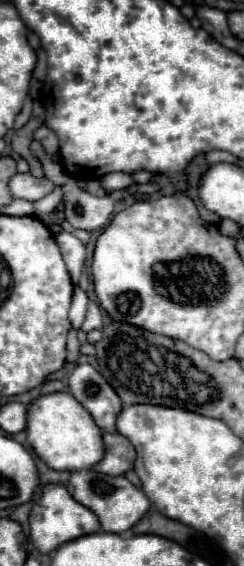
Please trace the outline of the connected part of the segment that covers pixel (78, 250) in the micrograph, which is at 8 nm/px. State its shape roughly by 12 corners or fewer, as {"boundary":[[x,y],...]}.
{"boundary":[[69,232],[55,240],[71,280],[79,284],[85,268],[85,246]]}

